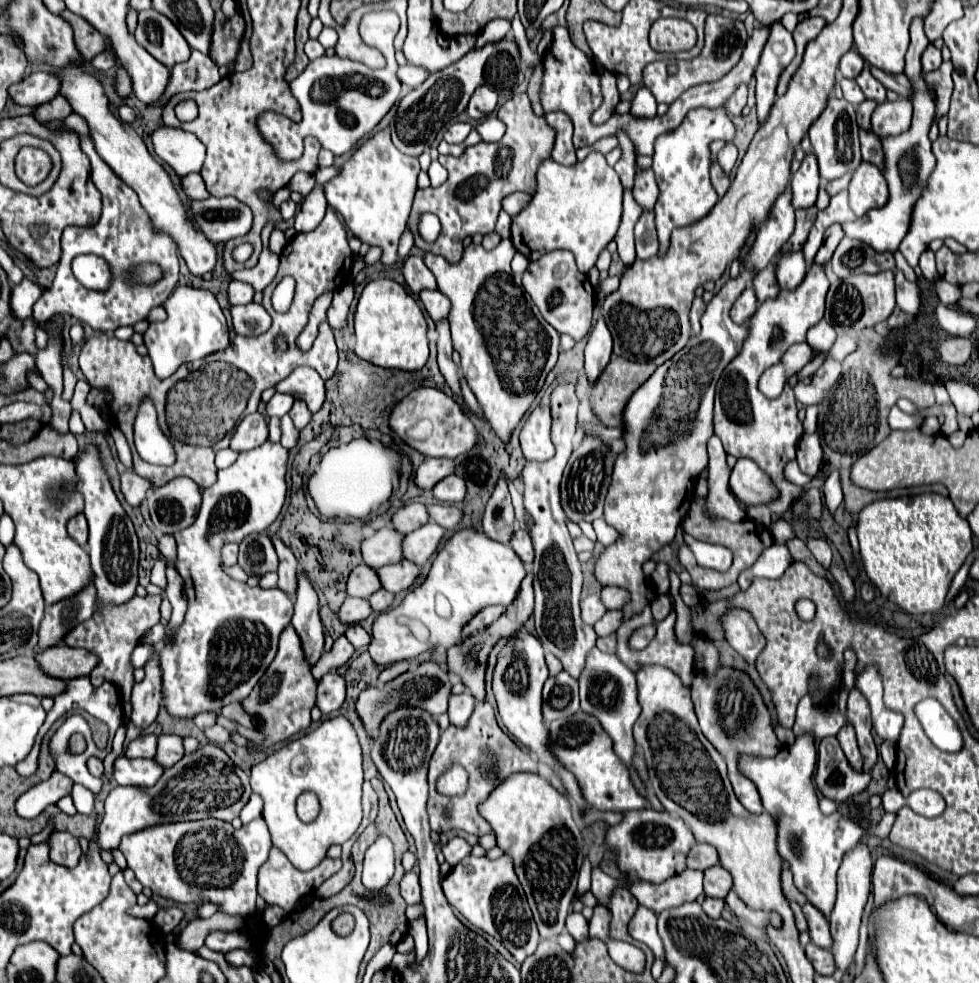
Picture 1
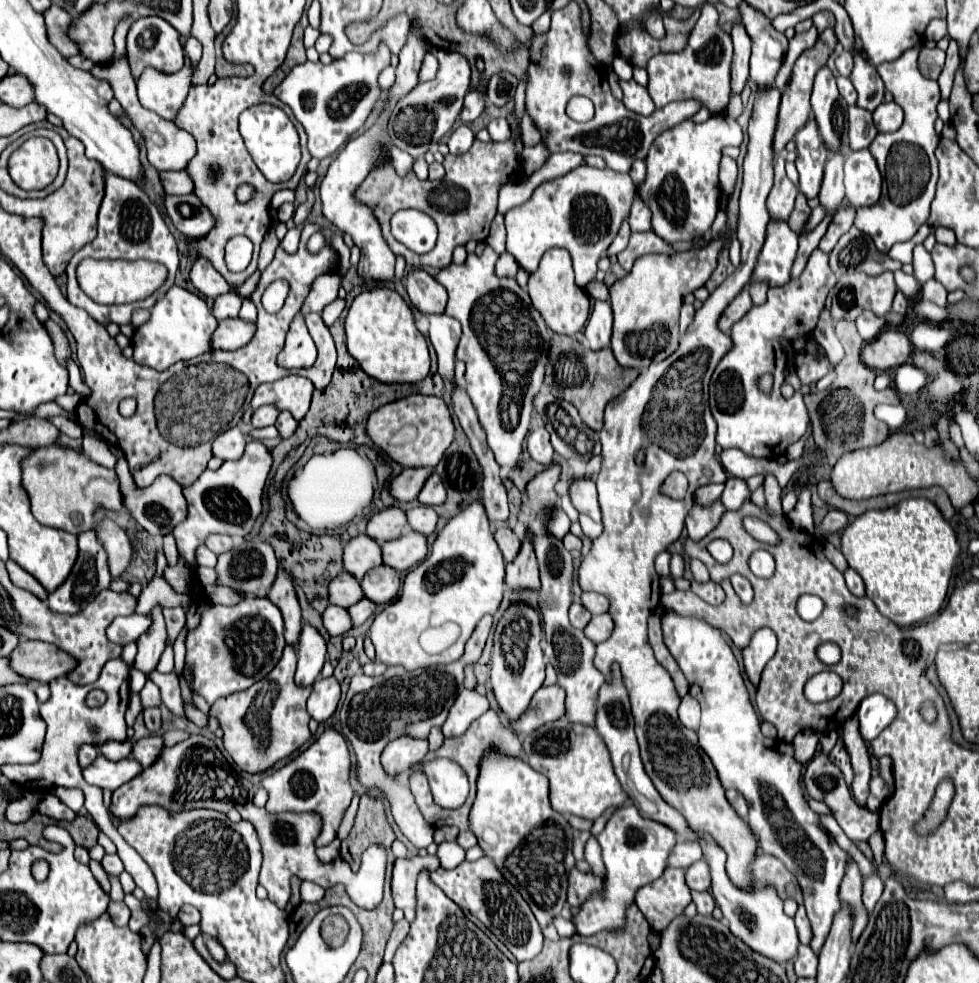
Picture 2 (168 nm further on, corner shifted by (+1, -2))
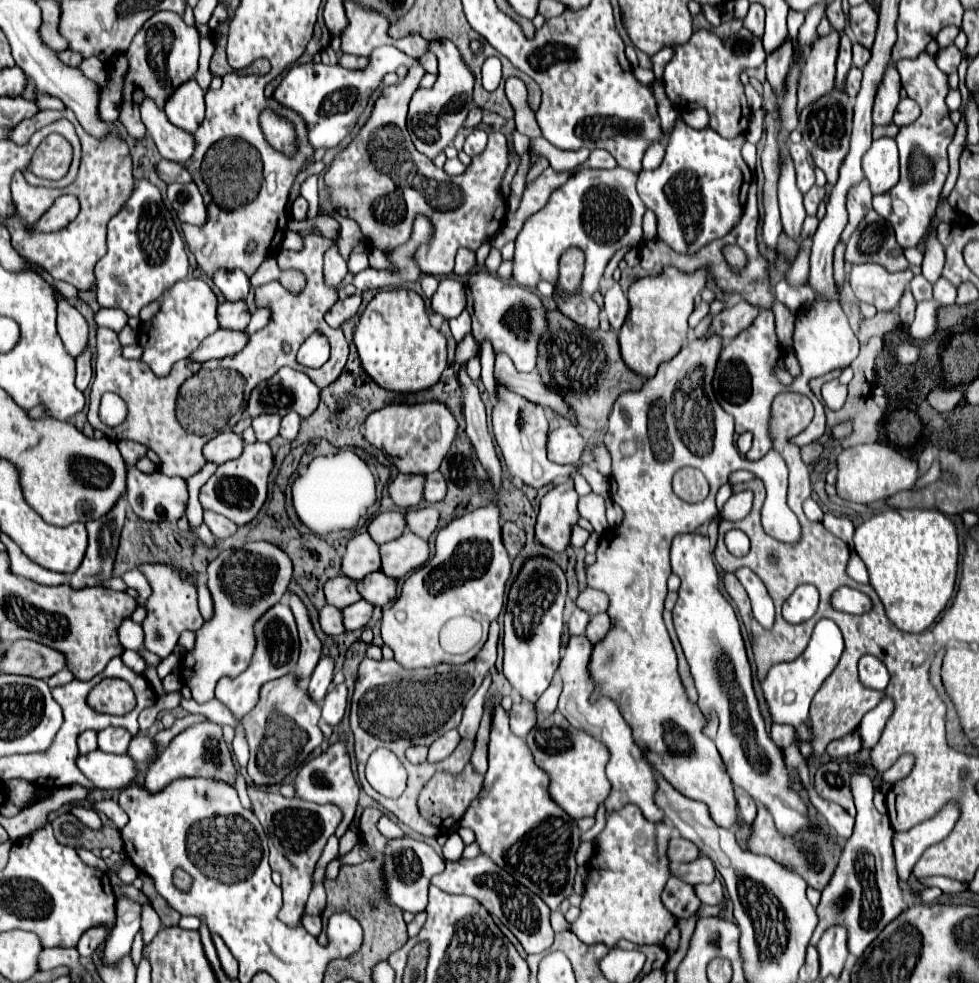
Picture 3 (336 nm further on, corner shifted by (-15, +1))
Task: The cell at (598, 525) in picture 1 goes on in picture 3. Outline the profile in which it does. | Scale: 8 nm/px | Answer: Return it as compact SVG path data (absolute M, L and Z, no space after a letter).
M590 493L590 495L580 497L580 501L578 501L578 513L592 523L594 531L604 533L608 529L608 521L606 521L606 515L604 515L606 507L604 507L604 499L600 495Z

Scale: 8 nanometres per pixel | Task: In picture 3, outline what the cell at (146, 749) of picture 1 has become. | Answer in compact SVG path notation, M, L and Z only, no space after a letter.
M108 727L98 733L98 749L106 753L126 753L130 743L130 733L118 727Z

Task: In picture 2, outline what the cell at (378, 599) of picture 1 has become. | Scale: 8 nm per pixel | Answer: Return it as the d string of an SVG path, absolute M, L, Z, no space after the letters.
M362 598L362 600L356 602L354 606L350 606L348 612L350 612L350 616L352 616L354 626L360 626L362 622L366 622L366 618L370 618L370 616L374 614L376 606L378 606L378 604L372 602L372 600L368 600L368 598Z

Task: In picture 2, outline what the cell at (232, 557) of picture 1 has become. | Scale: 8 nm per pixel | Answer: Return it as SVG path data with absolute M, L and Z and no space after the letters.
M214 534L214 536L210 536L210 538L208 538L206 546L208 546L216 556L218 556L218 554L224 554L224 552L232 550L232 548L234 548L234 542L232 542L232 538L230 538L230 536Z

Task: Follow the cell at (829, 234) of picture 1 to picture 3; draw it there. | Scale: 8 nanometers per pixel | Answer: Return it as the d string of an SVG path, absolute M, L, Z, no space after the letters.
M862 179L860 185L852 187L852 191L848 191L846 207L848 207L848 225L846 225L844 233L842 233L844 241L850 239L856 225L860 223L860 219L866 215L868 209L872 209L872 191L870 191L866 179Z

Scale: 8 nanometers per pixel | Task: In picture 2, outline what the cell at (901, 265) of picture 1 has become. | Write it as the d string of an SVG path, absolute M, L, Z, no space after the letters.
M898 270L894 276L896 276L896 284L898 284L898 288L904 292L906 298L912 298L912 296L918 294L920 284L918 284L918 280L916 280L914 276L908 276L908 274L904 274L902 270Z

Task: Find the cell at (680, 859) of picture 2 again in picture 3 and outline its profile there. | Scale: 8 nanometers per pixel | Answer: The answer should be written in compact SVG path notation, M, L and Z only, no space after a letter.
M672 837L668 843L668 861L672 865L694 861L698 857L698 853L700 853L698 847L684 837Z

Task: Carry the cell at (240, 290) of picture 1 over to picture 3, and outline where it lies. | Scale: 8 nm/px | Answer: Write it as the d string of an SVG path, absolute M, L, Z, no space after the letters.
M226 301L218 305L218 323L220 329L230 329L230 331L244 331L250 321L250 311L244 301Z

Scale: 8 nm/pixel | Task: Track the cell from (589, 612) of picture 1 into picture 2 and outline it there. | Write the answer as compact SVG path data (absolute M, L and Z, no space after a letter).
M574 602L570 606L570 622L574 628L584 630L584 626L590 622L592 614L588 614L588 610L584 610L584 606L580 606L580 602Z

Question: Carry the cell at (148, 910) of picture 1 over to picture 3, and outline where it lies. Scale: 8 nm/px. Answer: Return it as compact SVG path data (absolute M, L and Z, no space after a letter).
M118 899L116 907L118 907L116 925L108 933L102 949L104 965L116 965L124 955L130 955L132 941L140 931L140 903Z

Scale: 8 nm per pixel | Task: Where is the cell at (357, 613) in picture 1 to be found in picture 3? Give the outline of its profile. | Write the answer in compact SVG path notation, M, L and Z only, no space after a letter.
M324 605L318 613L318 621L320 627L326 635L342 635L344 627L342 627L342 611L332 607L332 605Z

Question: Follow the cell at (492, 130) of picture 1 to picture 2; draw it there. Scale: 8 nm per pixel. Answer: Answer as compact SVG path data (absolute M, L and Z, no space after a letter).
M504 118L492 120L492 122L486 126L486 130L488 130L490 138L496 140L496 142L504 142L504 140L510 138L510 126L508 126L508 122L506 122Z

